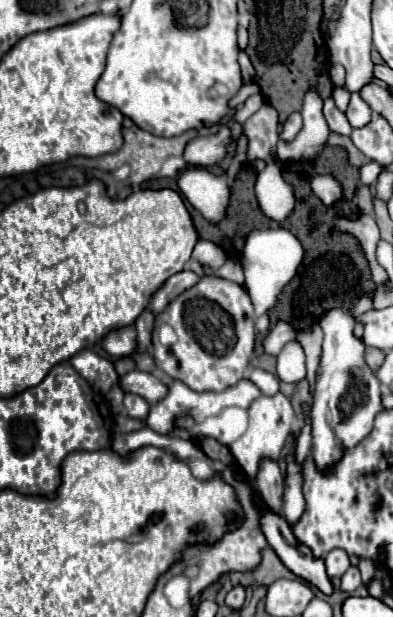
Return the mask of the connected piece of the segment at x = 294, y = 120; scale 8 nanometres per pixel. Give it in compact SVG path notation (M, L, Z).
M294 111L294 113L286 119L286 123L282 125L282 135L280 135L280 137L286 139L286 141L292 141L300 129L302 129L302 115L300 115L298 111Z

